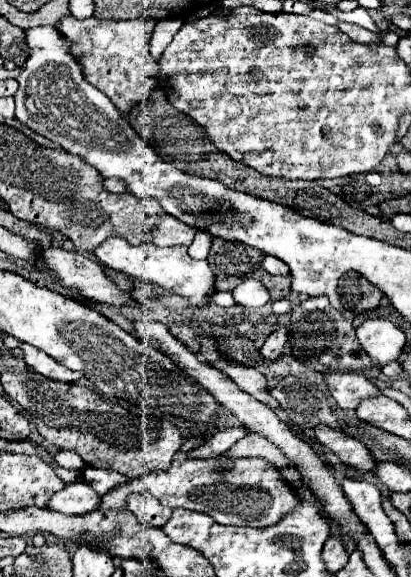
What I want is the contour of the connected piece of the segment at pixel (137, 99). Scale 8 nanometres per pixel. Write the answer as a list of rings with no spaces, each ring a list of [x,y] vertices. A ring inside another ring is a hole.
[[[65,17],[65,21],[61,21],[61,25],[57,27],[67,39],[73,41],[73,55],[83,63],[85,67],[85,75],[87,79],[97,85],[99,91],[103,91],[121,113],[129,113],[129,109],[135,103],[147,103],[151,89],[157,85],[157,63],[149,53],[149,39],[151,33],[157,25],[155,17],[147,17],[147,19],[133,19],[133,21],[105,21],[105,19],[97,19],[97,17],[89,17],[89,19],[75,19],[75,17]]]

